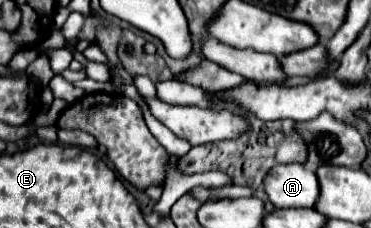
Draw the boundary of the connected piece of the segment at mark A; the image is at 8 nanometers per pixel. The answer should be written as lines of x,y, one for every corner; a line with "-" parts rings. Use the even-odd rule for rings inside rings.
303,164
275,166
267,174
263,190
277,208
315,208
319,200
319,180

